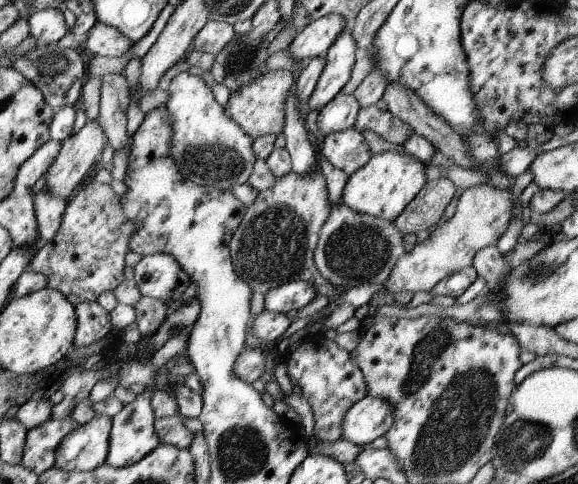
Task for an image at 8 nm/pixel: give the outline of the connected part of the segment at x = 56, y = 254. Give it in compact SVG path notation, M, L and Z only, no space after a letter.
M88 182L65 203L58 230L31 256L27 268L43 274L47 278L47 287L59 290L72 306L82 301L95 301L100 293L113 291L122 282L124 257L129 251L127 244L134 231L135 226L122 214L119 196L110 185Z

